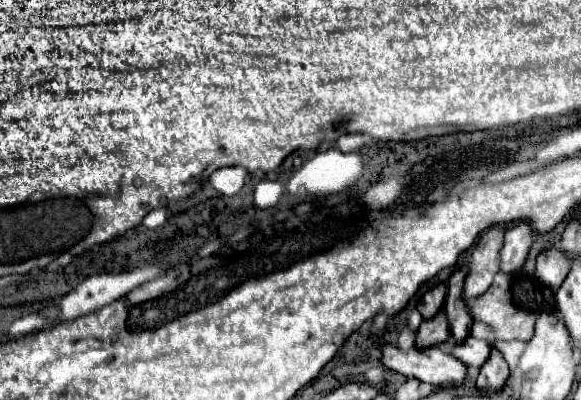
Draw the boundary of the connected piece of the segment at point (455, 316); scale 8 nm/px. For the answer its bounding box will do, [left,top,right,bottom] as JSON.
[443,267,473,343]

